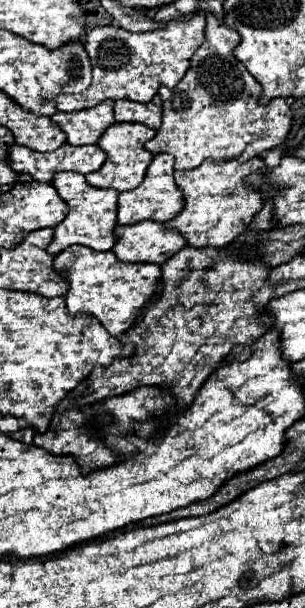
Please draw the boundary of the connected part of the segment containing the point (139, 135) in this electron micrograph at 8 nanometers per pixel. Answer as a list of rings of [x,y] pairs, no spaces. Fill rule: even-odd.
[[[112,123],[104,131],[102,139],[98,141],[98,147],[102,151],[106,151],[108,157],[106,157],[104,165],[98,171],[86,175],[86,181],[92,187],[116,189],[116,191],[130,191],[130,189],[138,187],[142,183],[142,179],[144,179],[144,173],[146,173],[152,157],[154,157],[150,151],[144,149],[144,143],[148,139],[152,139],[154,133],[156,133],[154,129],[150,129],[146,125],[140,125],[140,123]]]

